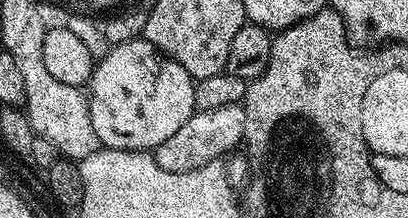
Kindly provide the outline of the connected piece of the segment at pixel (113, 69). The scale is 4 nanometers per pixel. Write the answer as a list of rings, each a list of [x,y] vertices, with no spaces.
[[[144,37],[126,43],[115,43],[108,53],[94,66],[93,77],[87,84],[91,125],[98,133],[100,146],[115,151],[152,152],[154,147],[163,145],[183,126],[183,121],[192,117],[195,110],[195,80],[174,59],[167,58],[151,46]]]

